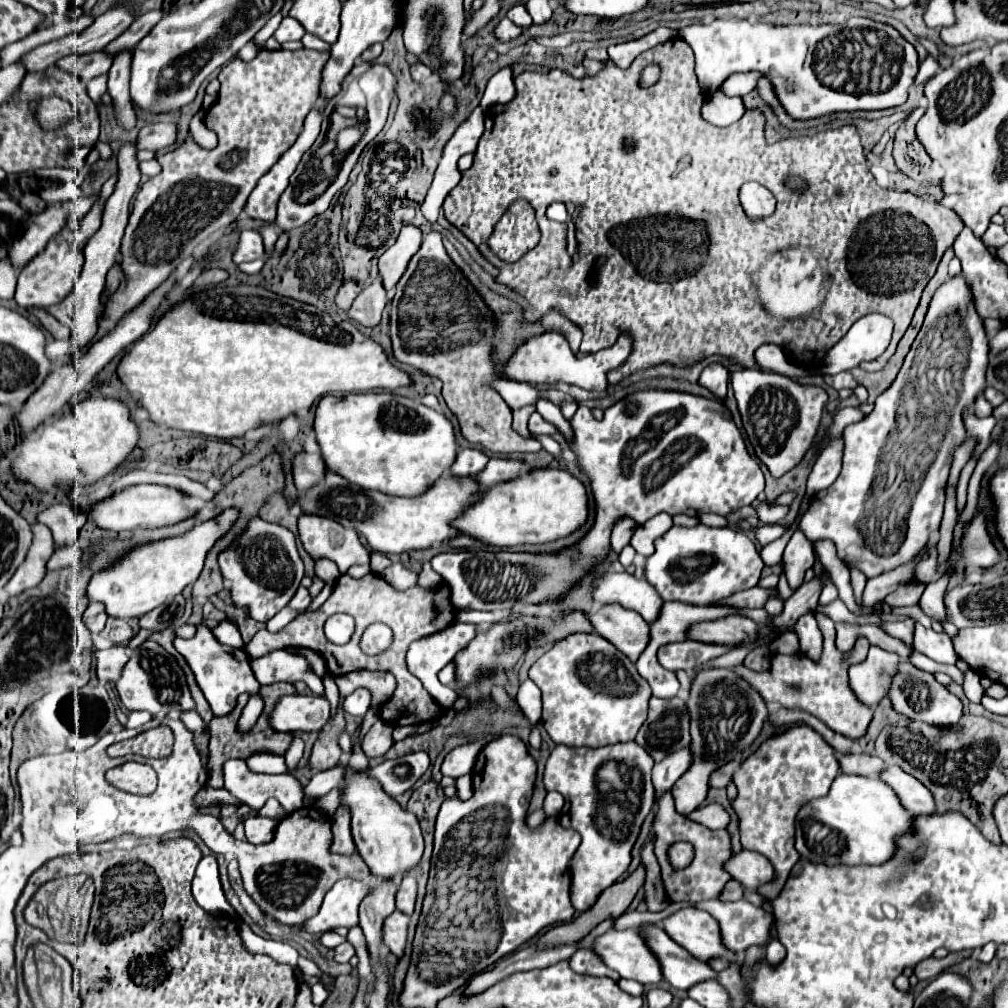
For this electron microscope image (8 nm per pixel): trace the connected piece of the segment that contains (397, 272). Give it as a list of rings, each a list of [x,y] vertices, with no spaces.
[[[404,225],[396,243],[390,249],[386,249],[384,255],[378,259],[378,271],[386,291],[390,291],[400,281],[408,267],[408,261],[420,249],[420,243],[422,243],[420,229],[414,225]]]

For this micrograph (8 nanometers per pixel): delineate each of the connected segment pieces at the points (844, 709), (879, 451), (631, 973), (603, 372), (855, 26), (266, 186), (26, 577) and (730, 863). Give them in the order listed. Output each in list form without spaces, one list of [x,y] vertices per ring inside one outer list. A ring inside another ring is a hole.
[[[860,637],[858,651],[854,651],[850,657],[842,657],[842,679],[826,679],[826,677],[838,677],[838,675],[828,675],[826,667],[822,663],[816,663],[802,653],[772,655],[768,671],[750,671],[744,665],[736,665],[734,669],[736,669],[736,675],[744,677],[744,681],[748,681],[762,695],[762,699],[766,703],[774,701],[786,709],[802,709],[802,711],[818,717],[820,721],[824,721],[832,731],[836,731],[844,737],[850,737],[850,739],[858,739],[866,733],[868,723],[872,721],[874,709],[860,703],[856,699],[856,695],[852,693],[852,689],[848,685],[848,665],[864,661],[864,657],[868,655],[868,647],[870,647],[868,639]]]
[[[960,273],[956,277],[946,279],[944,285],[934,295],[930,309],[926,313],[926,321],[924,321],[910,353],[906,355],[906,361],[904,361],[896,381],[892,383],[892,387],[876,399],[876,407],[870,415],[866,415],[858,423],[850,423],[844,429],[846,447],[844,447],[842,471],[840,471],[838,479],[828,489],[818,491],[812,497],[810,509],[800,519],[798,529],[812,543],[818,539],[832,539],[836,543],[838,557],[844,563],[854,565],[860,571],[864,571],[866,577],[876,577],[884,571],[896,569],[898,565],[902,565],[906,561],[912,561],[912,557],[916,557],[916,553],[920,553],[920,549],[924,549],[924,545],[928,543],[930,533],[940,527],[942,513],[944,513],[946,481],[950,475],[954,451],[966,439],[966,427],[962,421],[962,413],[964,413],[964,409],[972,407],[976,397],[982,395],[982,391],[984,391],[984,373],[986,373],[986,365],[988,365],[988,353],[990,353],[990,349],[988,349],[988,337],[984,331],[984,323],[982,323],[980,315],[976,313],[976,307],[972,305],[972,297],[968,297],[968,287],[964,285],[964,275]],[[950,369],[952,369],[952,383],[948,379],[942,379],[944,375],[950,375]],[[934,425],[938,425],[938,429],[942,429],[942,437],[934,437],[934,435],[938,435],[936,431],[930,435],[928,429]]]
[[[634,929],[606,931],[594,941],[592,951],[606,967],[618,971],[618,975],[624,979],[634,979],[642,985],[662,981],[660,963]]]
[[[542,333],[528,343],[524,343],[516,355],[508,361],[506,371],[510,379],[516,381],[540,381],[540,383],[554,383],[554,381],[566,381],[570,385],[582,387],[586,391],[606,391],[608,379],[606,375],[618,367],[622,367],[628,357],[632,355],[632,337],[628,333],[622,333],[616,341],[616,345],[602,349],[597,353],[577,356],[572,355],[568,341],[560,333]]]
[[[854,17],[842,25],[828,23],[828,25],[818,25],[818,27],[812,27],[812,25],[776,27],[776,25],[762,23],[762,21],[748,23],[746,19],[714,19],[710,23],[692,23],[692,25],[682,27],[680,37],[694,49],[698,77],[700,77],[700,63],[720,63],[724,65],[728,73],[764,71],[766,77],[772,81],[780,103],[794,119],[814,119],[826,113],[834,113],[838,109],[858,111],[858,109],[898,107],[908,99],[908,91],[920,67],[914,45],[910,45],[894,27],[876,23],[866,17],[858,17],[858,19]],[[872,29],[882,31],[888,39],[874,41]],[[880,51],[886,55],[884,63],[880,61]]]
[[[312,109],[304,121],[302,133],[296,143],[280,157],[280,161],[258,181],[246,203],[246,215],[252,219],[272,223],[276,219],[276,205],[280,193],[288,187],[288,179],[298,167],[300,157],[312,147],[320,131],[320,111]]]
[[[32,523],[30,529],[32,529],[32,545],[26,553],[26,559],[22,561],[22,565],[16,569],[16,573],[4,587],[8,597],[16,597],[26,589],[38,587],[46,575],[46,563],[54,553],[50,529],[42,523]]]
[[[748,849],[732,853],[732,857],[724,863],[724,869],[732,879],[742,883],[742,887],[750,891],[774,879],[774,869],[770,861],[762,853]]]

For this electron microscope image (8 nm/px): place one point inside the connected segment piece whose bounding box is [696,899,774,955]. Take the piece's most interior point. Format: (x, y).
(742, 924)

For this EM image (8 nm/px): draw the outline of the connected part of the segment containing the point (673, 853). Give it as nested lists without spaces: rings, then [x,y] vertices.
[[[674,843],[670,847],[670,863],[676,869],[690,865],[690,861],[692,861],[692,847],[688,843]]]

